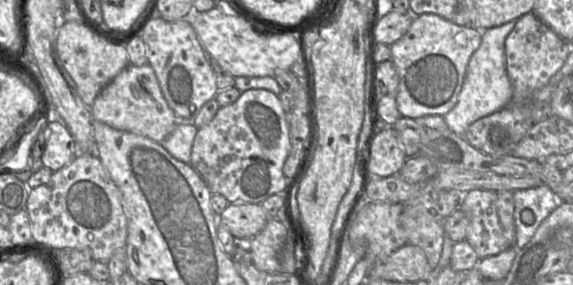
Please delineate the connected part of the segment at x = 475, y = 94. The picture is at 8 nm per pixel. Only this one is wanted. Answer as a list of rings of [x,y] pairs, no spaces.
[[[517,20],[482,31],[482,41],[471,56],[464,83],[456,105],[444,115],[448,128],[464,136],[469,126],[478,119],[497,112],[511,103],[513,87],[506,70],[505,40]]]

